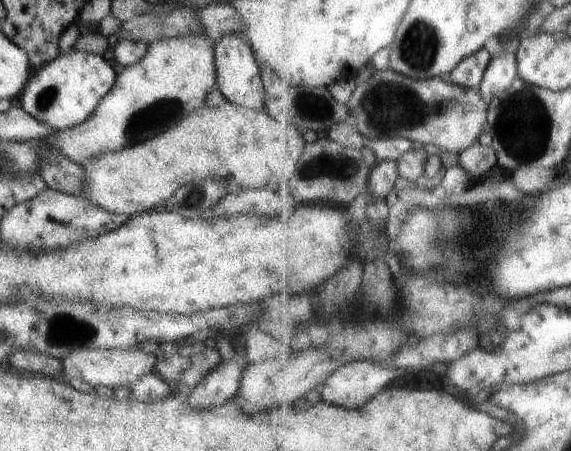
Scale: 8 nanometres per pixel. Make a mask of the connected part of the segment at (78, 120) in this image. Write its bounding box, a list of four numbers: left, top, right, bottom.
[20,51,116,131]

